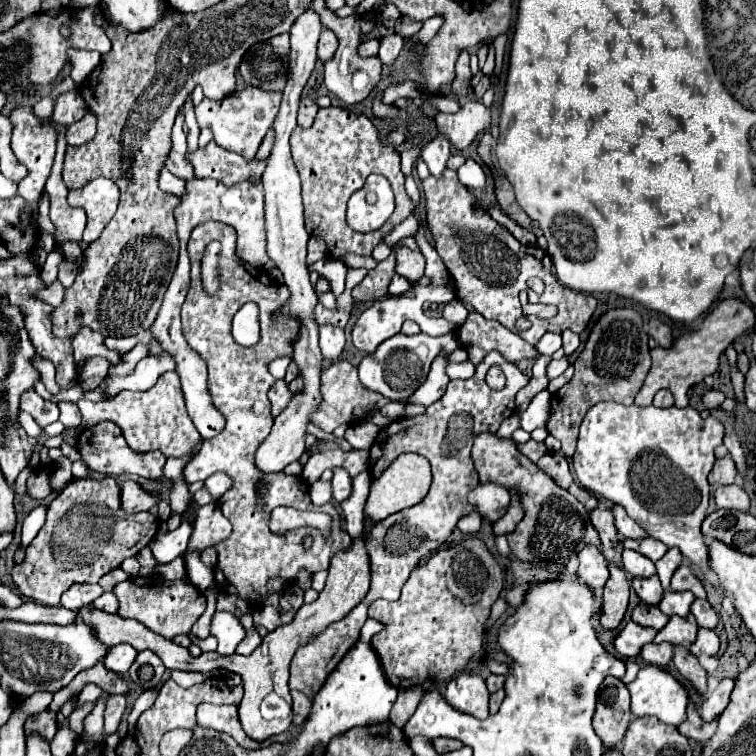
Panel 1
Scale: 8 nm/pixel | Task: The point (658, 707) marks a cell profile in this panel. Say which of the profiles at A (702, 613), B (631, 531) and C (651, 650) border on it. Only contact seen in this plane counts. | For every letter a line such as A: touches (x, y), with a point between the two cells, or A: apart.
A: apart
B: apart
C: touches (655, 665)

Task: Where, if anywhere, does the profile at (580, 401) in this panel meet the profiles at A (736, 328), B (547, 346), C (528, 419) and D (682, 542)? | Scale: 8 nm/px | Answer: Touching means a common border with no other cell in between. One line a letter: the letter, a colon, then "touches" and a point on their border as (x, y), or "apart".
A: touches (645, 376)
B: apart
C: touches (550, 410)
D: touches (589, 410)

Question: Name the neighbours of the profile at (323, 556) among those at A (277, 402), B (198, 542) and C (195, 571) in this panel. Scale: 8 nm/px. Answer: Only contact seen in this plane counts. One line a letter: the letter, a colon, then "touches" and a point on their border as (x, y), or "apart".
A: touches (269, 400)
B: touches (228, 520)
C: touches (214, 574)

